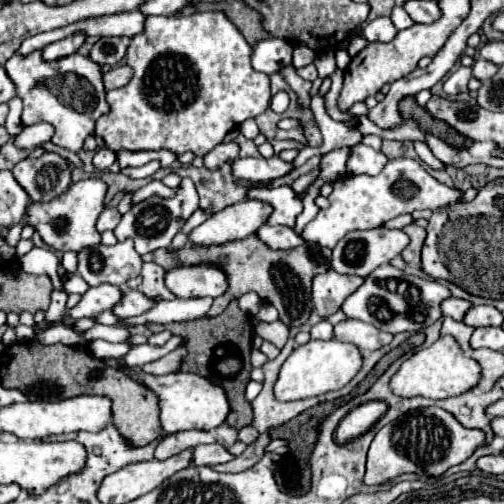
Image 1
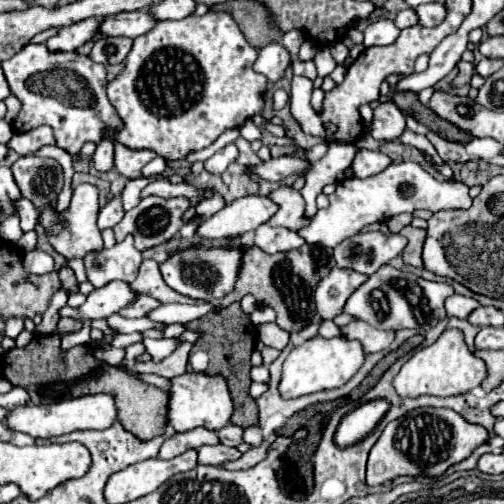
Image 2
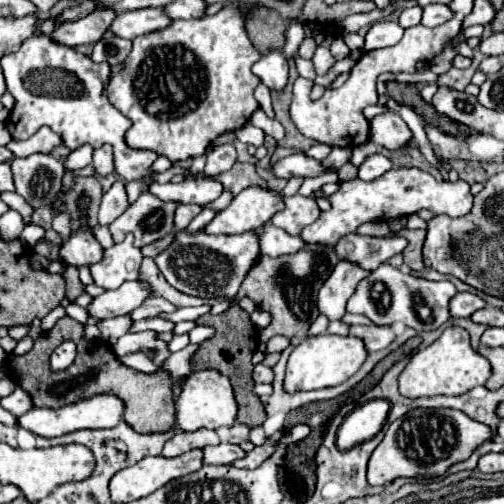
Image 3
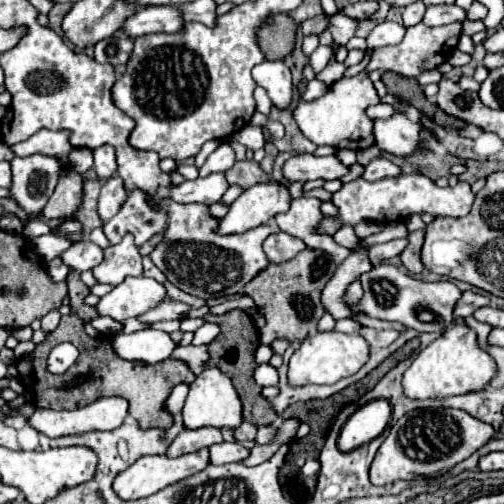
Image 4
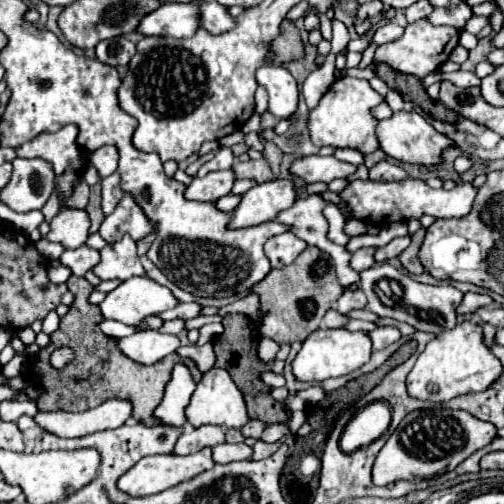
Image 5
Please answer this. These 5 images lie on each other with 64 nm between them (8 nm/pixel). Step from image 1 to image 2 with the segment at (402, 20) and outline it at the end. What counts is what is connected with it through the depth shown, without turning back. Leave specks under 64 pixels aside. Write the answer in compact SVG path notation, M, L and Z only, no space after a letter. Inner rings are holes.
M406 8L406 10L398 12L398 16L396 16L396 20L394 20L394 22L396 22L396 26L398 26L398 28L408 28L408 26L418 24L414 8Z

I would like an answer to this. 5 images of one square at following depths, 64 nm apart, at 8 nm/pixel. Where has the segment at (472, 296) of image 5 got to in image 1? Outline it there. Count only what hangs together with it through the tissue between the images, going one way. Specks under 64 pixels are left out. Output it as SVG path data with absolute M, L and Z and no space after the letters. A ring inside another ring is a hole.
M450 296L450 298L446 298L446 300L442 302L442 312L444 312L444 316L450 316L450 318L454 318L454 320L462 320L464 314L466 314L470 308L472 308L472 302L462 300L462 298L454 298L454 296Z

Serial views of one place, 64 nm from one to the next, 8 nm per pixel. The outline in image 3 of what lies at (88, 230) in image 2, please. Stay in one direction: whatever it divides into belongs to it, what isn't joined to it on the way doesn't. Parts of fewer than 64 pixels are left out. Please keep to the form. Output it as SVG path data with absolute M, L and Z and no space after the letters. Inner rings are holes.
M76 232L60 246L60 258L68 266L92 266L102 256L102 246L94 240L92 232Z

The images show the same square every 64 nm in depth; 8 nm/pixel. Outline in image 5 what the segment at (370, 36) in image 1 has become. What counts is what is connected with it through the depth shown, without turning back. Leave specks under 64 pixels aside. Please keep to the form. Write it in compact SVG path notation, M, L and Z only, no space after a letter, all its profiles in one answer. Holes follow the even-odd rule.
M384 22L384 24L380 24L380 26L376 28L372 42L380 46L380 44L386 44L386 42L392 42L392 40L400 38L402 32L404 32L402 26L398 26L398 24L394 24L394 22Z

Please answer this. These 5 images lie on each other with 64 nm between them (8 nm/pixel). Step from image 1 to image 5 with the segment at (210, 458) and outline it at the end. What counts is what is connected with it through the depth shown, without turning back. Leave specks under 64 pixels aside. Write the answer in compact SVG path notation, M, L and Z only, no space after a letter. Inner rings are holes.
M218 444L212 448L214 450L214 462L218 464L228 464L228 462L236 462L236 460L248 460L252 458L252 448L248 444Z

